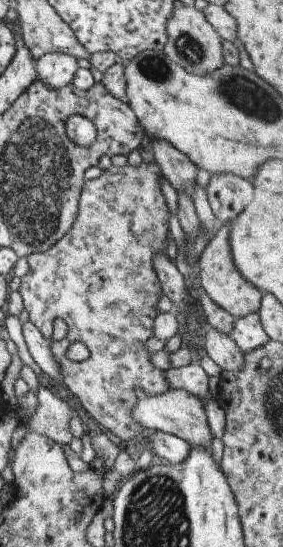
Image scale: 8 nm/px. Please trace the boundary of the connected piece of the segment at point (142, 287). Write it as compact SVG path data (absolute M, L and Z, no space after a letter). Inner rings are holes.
M151 162L148 164L140 163L140 165L136 165L136 167L131 167L128 164L124 165L124 167L110 166L106 171L102 171L97 178L84 181L80 189L80 195L78 195L76 217L74 217L70 229L62 235L59 241L56 241L54 245L46 249L43 253L34 253L26 257L28 272L26 275L20 277L20 288L17 290L18 293L20 293L22 309L26 311L29 323L32 323L43 337L46 337L46 339L50 338L55 319L60 318L65 323L67 333L64 338L60 339L60 341L51 342L50 344L50 351L52 351L52 355L56 357L56 361L58 361L58 365L60 365L60 370L62 371L62 383L64 383L64 388L66 388L74 398L78 399L76 401L78 401L80 407L82 407L90 419L96 421L98 425L101 425L122 441L140 440L141 436L147 432L140 427L136 421L132 421L132 417L130 417L130 409L134 407L134 401L136 401L134 386L142 389L145 395L160 395L160 393L164 393L164 391L168 390L168 385L166 385L166 381L164 381L164 377L162 377L162 371L156 369L156 367L150 363L151 353L147 353L146 349L144 349L144 343L152 336L152 321L154 321L159 313L157 301L162 295L156 273L154 273L154 269L152 269L152 257L154 257L154 253L165 252L169 234L169 211L167 210L165 199L160 190L160 176L161 173L158 165L156 165L155 162ZM74 342L82 343L86 347L89 353L88 359L80 362L72 362L65 358L66 349Z

